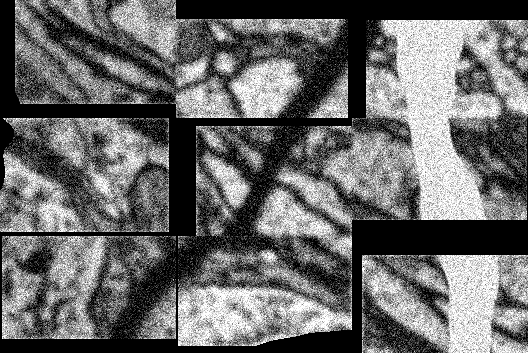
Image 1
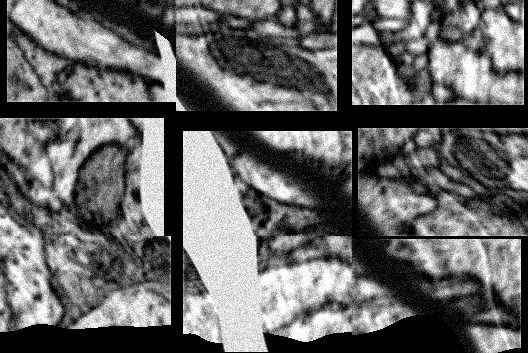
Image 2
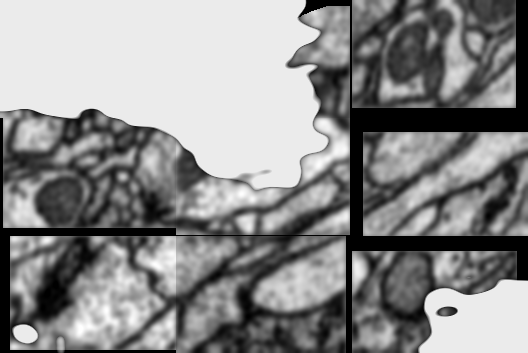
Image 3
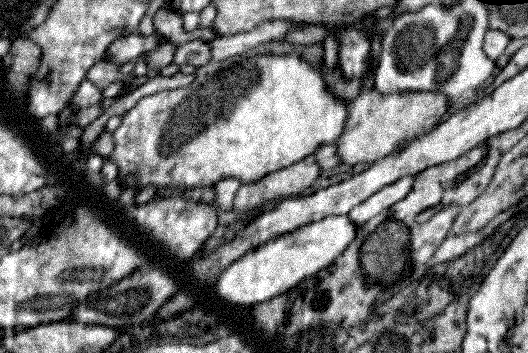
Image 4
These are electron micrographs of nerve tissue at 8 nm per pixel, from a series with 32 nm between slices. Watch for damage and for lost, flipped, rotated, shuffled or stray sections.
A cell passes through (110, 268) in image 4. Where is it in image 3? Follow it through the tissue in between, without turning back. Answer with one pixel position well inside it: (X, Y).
(110, 303)

